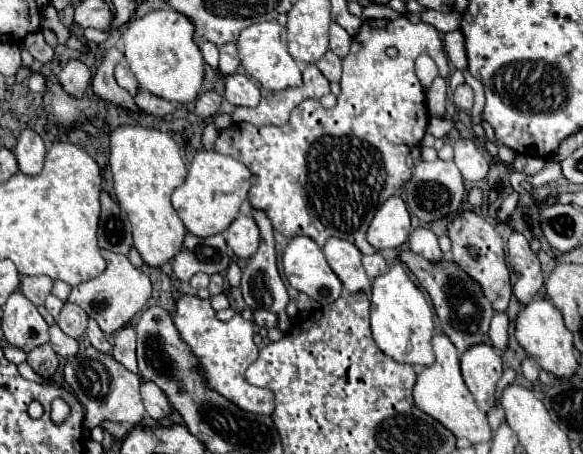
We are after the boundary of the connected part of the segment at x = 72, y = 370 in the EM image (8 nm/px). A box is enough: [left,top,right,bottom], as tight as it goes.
[63,347,145,429]

